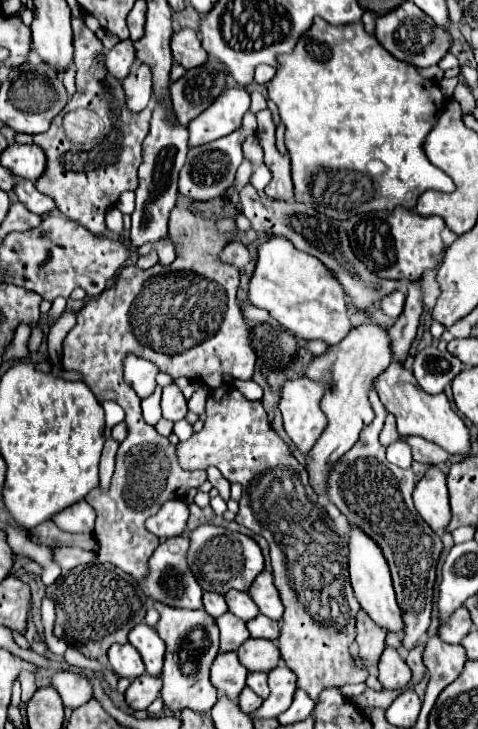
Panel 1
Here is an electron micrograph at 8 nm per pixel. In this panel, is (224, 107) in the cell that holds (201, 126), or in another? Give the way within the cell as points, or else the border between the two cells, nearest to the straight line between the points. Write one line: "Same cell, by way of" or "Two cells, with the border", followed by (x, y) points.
Same cell, by way of (210, 118)

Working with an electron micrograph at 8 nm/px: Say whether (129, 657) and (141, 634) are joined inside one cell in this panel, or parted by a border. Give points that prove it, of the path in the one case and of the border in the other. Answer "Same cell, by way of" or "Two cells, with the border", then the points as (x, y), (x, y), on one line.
Two cells, with the border (129, 642), (138, 650), (138, 653), (140, 653), (140, 657), (142, 658), (142, 661), (145, 665), (145, 672)

